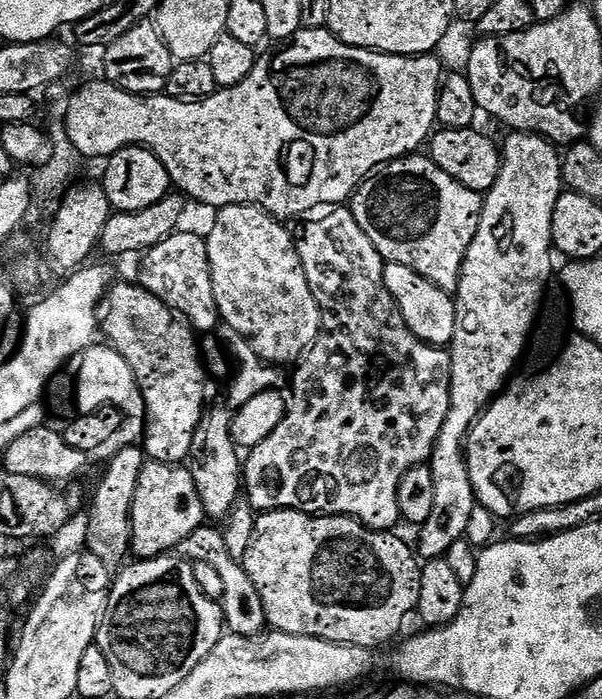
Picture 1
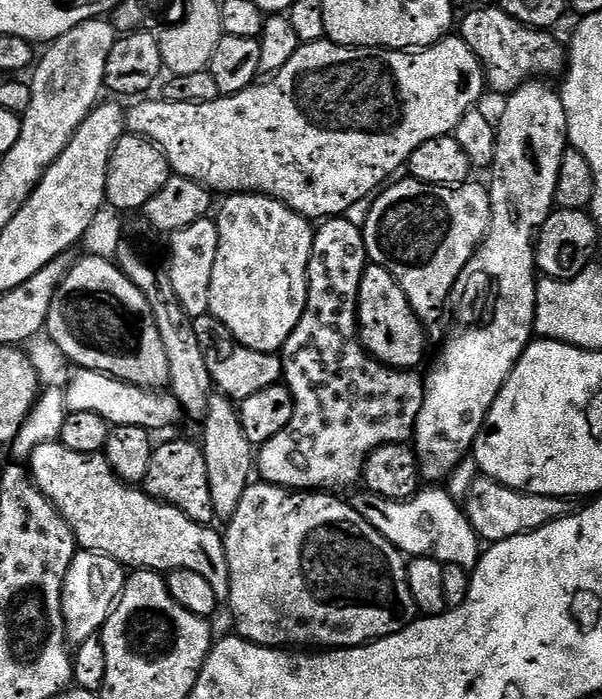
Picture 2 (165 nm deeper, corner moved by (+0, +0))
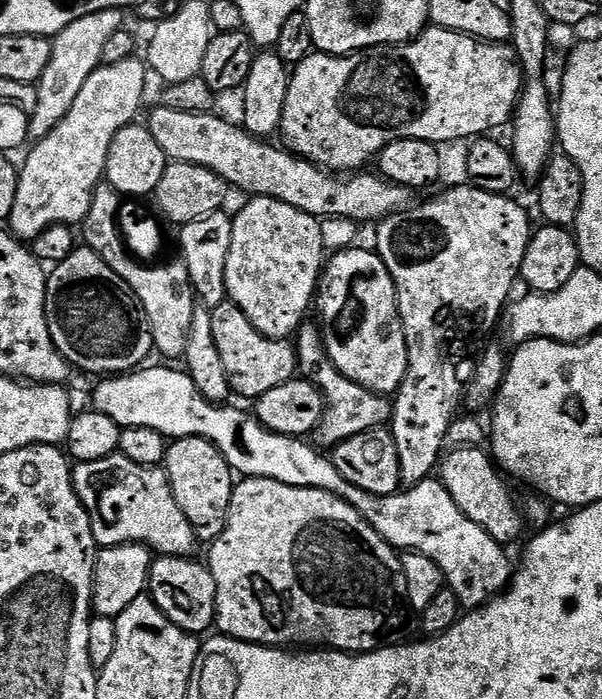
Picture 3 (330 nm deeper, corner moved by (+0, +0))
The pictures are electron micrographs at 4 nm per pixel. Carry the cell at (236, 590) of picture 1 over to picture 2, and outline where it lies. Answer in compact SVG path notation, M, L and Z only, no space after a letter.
M59 442L42 444L37 446L30 457L30 475L46 499L60 511L62 518L66 518L77 545L83 551L97 552L114 558L128 570L161 574L176 572L179 568L194 570L202 574L206 582L210 582L217 601L227 601L230 570L223 535L219 531L215 532L215 527L194 522L189 516L182 514L182 510L160 503L159 500L149 496L147 491L124 483L116 476L106 455L83 456L74 450L66 450L66 446Z

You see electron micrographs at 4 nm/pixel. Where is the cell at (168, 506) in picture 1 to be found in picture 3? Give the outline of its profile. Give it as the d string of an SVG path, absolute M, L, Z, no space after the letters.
M191 436L172 440L167 445L162 467L168 476L174 502L178 502L178 510L182 510L186 522L190 522L197 541L216 540L226 526L234 487L234 473L226 458L222 458L220 451L209 440Z

